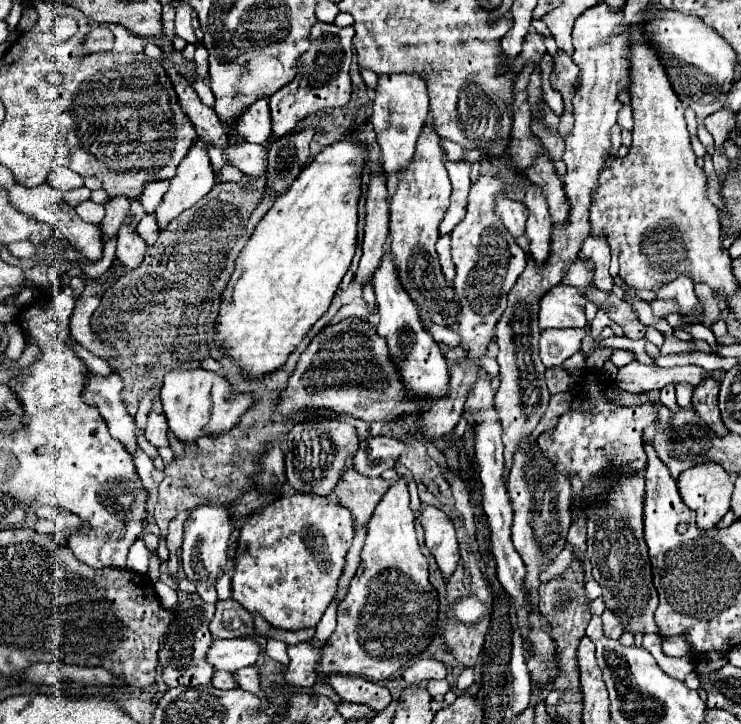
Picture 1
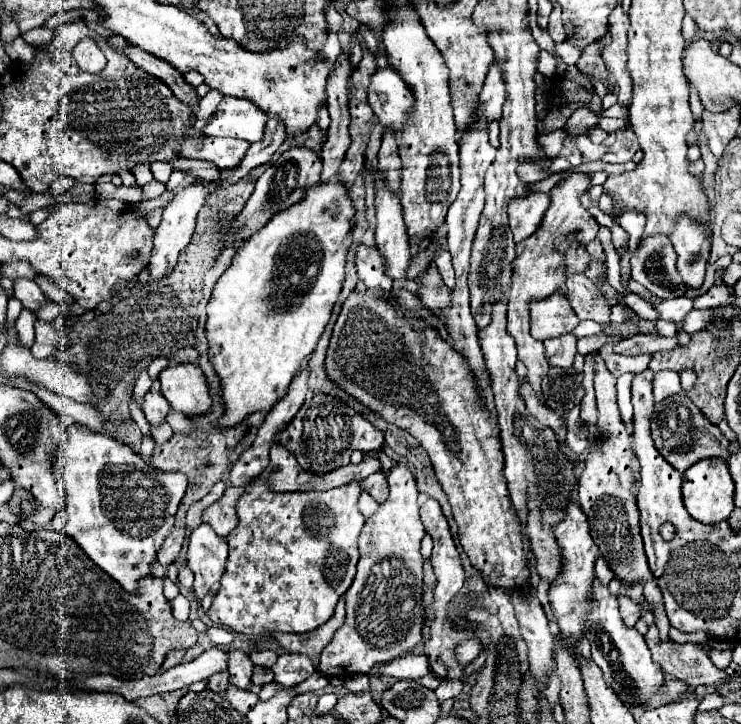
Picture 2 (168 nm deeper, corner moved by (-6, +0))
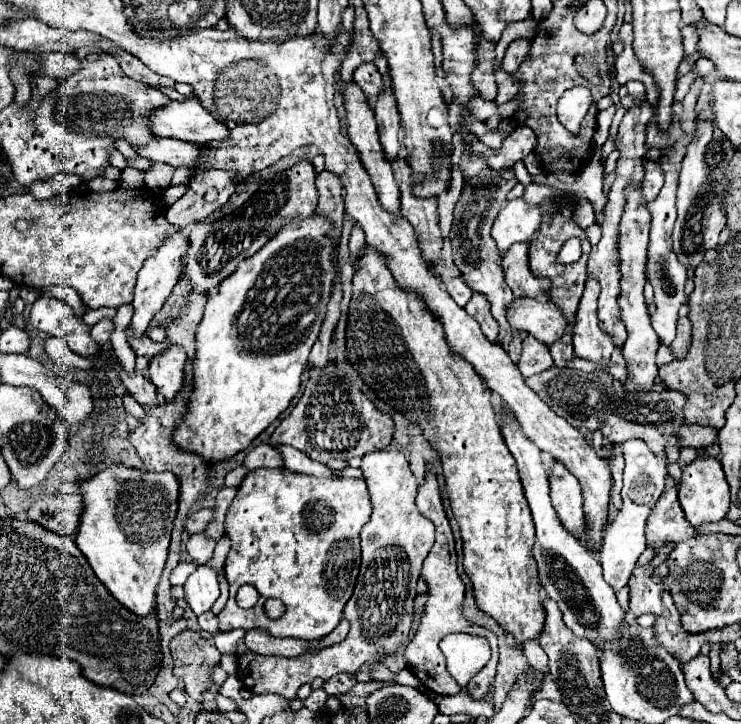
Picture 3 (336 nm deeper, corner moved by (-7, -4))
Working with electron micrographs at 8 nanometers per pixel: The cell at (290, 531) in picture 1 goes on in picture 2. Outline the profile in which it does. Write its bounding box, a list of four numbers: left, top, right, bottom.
[208,479,364,635]

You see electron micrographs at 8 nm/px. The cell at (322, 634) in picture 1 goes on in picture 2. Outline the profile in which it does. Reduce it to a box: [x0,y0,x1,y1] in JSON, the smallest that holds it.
[272,653,314,685]

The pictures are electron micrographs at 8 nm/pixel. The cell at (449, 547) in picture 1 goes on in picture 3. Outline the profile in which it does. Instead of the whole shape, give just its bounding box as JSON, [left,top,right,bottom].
[405,469,497,699]

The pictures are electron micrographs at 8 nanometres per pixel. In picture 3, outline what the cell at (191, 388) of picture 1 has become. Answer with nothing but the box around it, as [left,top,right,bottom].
[149,345,187,401]

